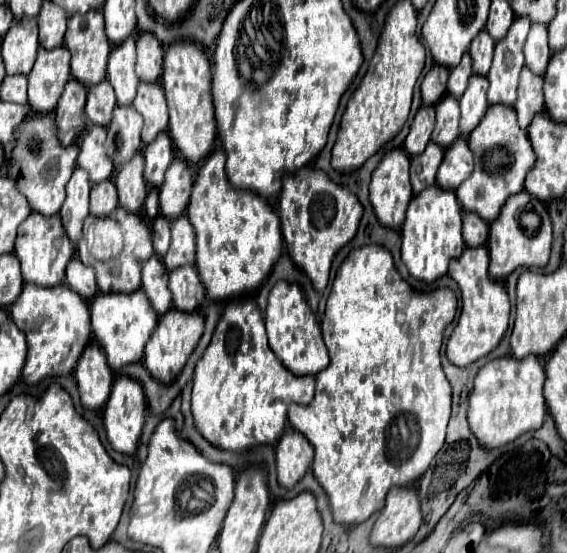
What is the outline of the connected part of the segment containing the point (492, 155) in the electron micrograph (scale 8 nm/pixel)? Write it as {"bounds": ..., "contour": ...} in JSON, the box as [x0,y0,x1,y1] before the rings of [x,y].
{"bounds":[456,105,536,223],"contour":[[[490,105],[482,123],[470,133],[468,145],[474,153],[474,171],[456,191],[456,197],[464,211],[478,213],[484,221],[492,223],[506,199],[524,189],[526,173],[534,167],[536,155],[528,133],[518,127],[518,117],[514,107]]]}

